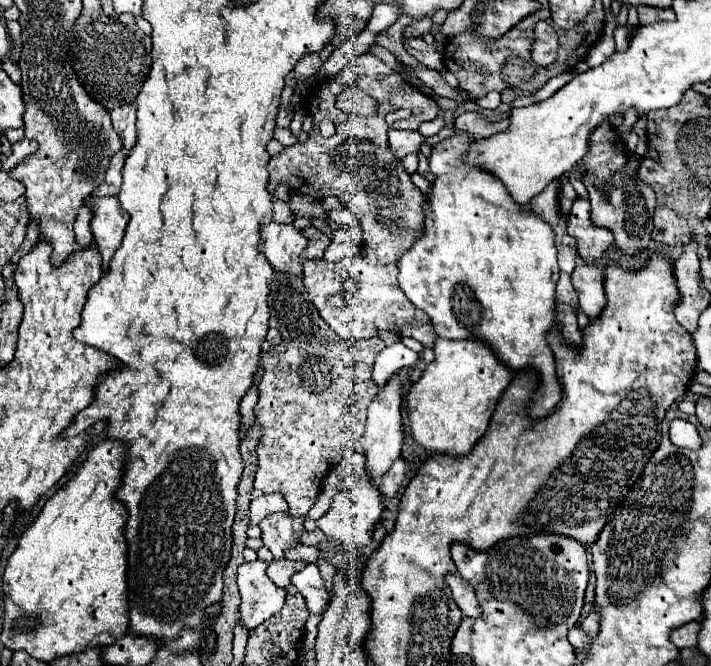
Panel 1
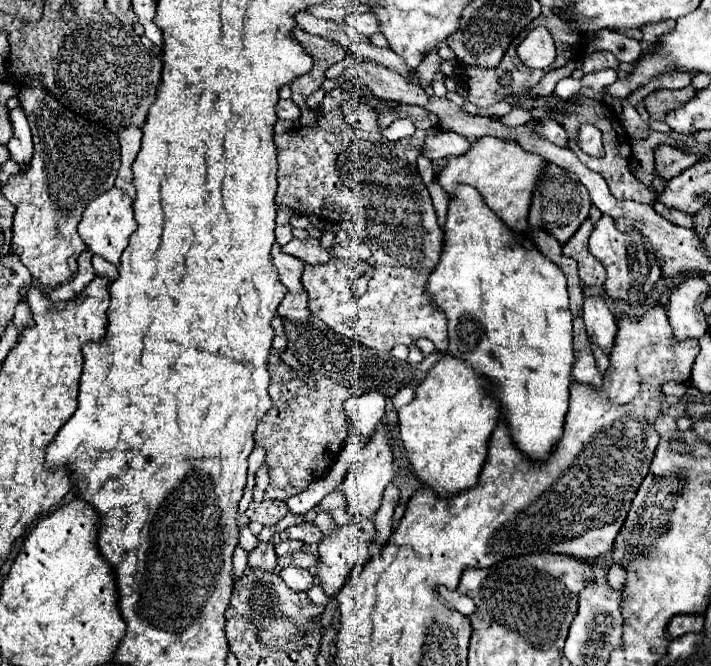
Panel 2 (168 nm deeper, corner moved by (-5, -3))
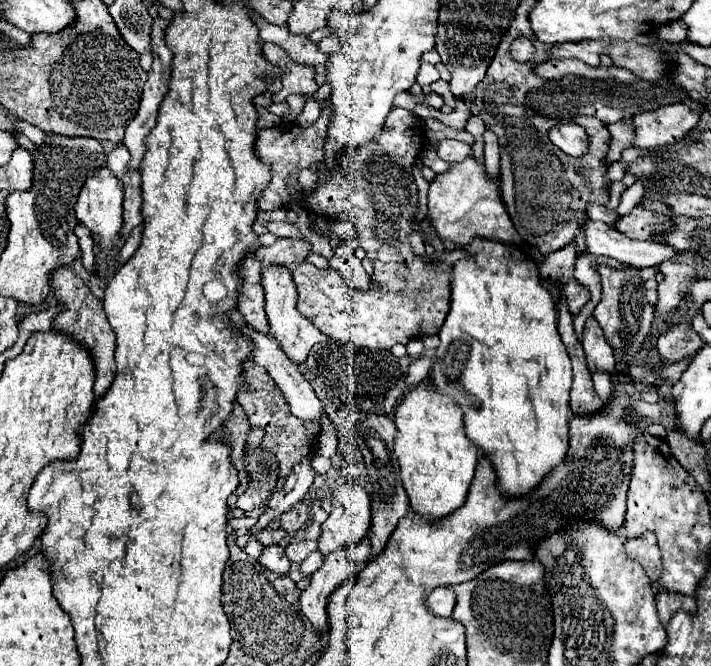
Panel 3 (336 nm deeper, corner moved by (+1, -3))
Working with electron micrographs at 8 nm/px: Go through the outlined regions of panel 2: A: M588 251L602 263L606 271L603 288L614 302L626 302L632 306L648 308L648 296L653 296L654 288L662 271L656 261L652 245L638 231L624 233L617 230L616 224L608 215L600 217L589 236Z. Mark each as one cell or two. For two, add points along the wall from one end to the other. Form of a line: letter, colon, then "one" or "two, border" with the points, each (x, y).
A: one

